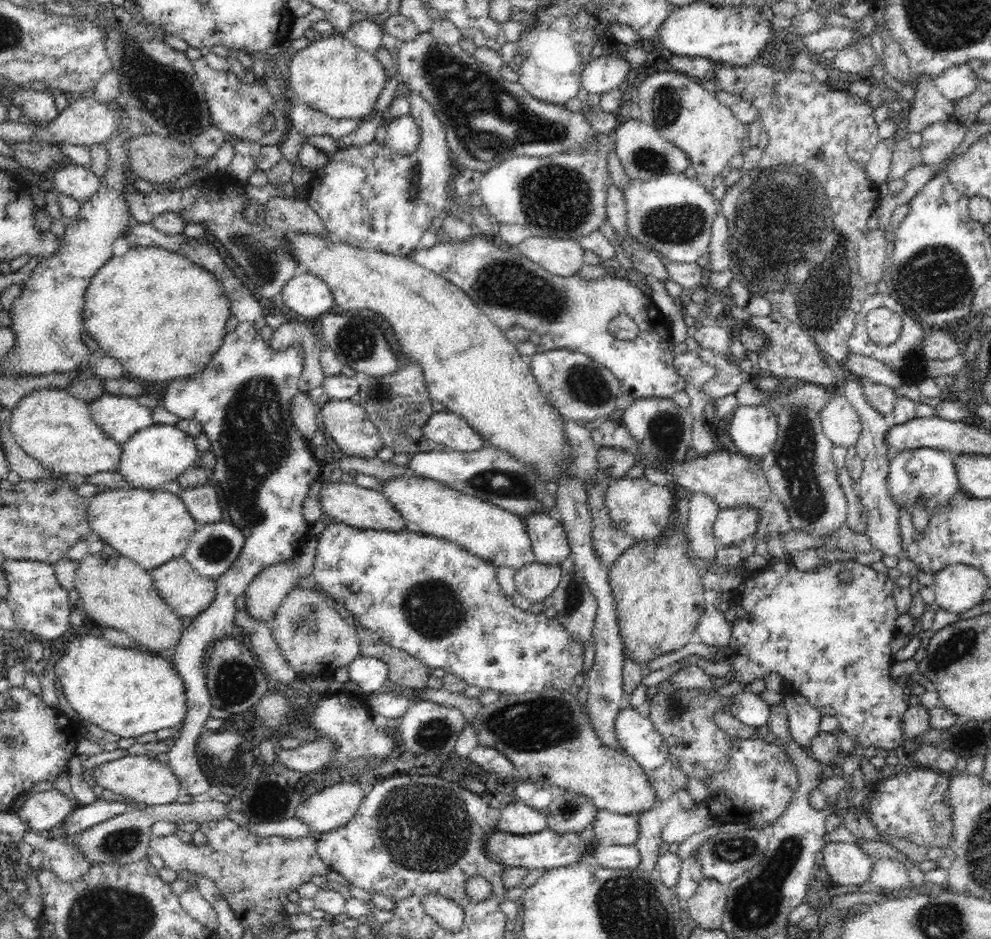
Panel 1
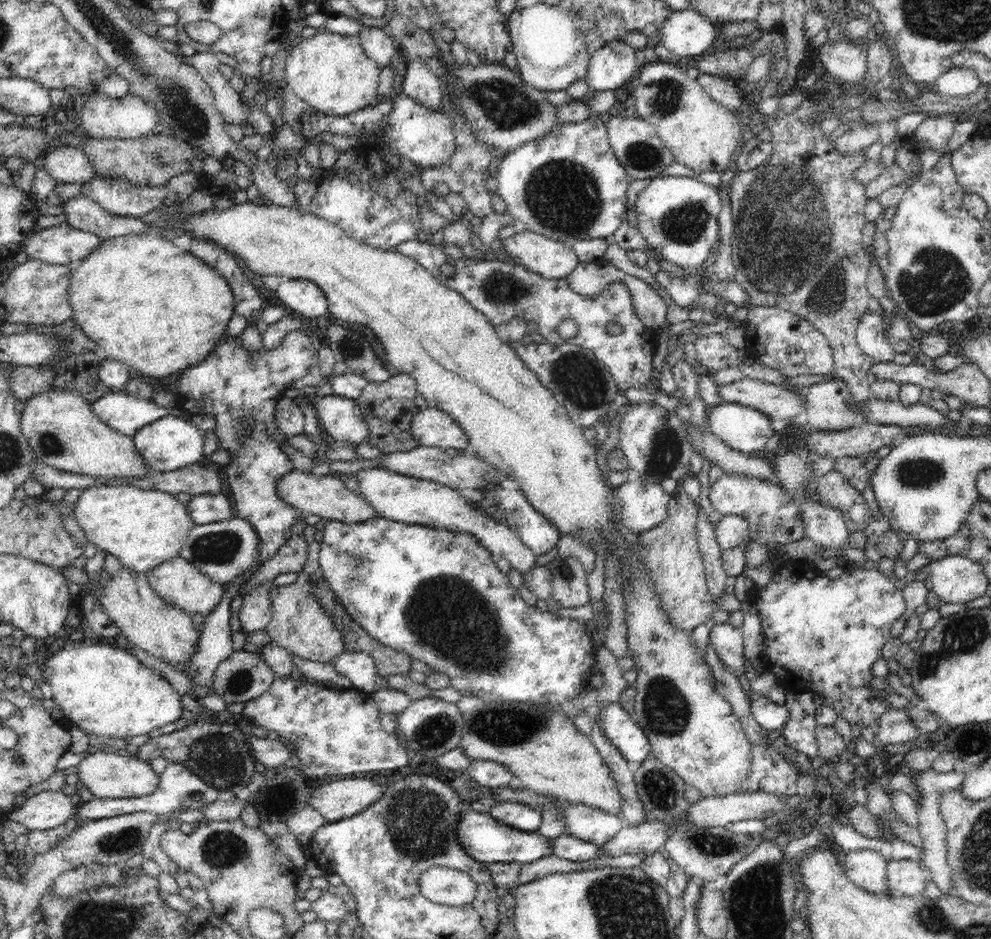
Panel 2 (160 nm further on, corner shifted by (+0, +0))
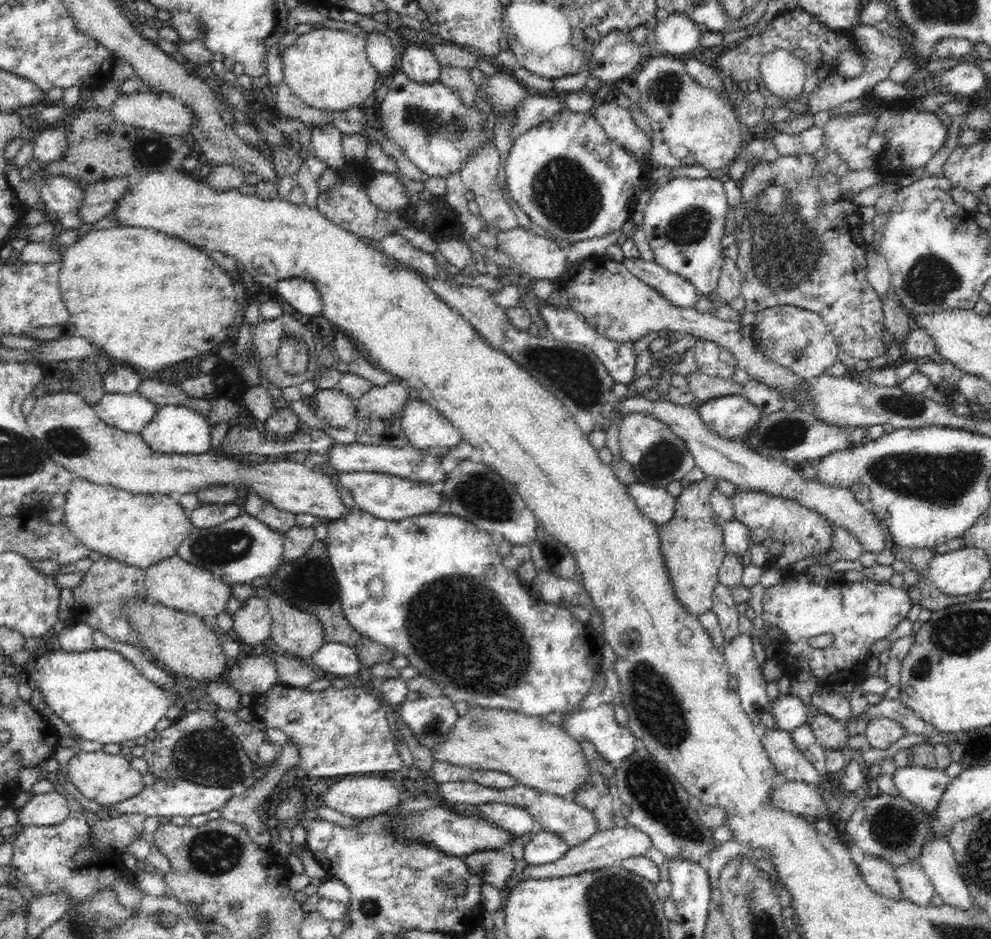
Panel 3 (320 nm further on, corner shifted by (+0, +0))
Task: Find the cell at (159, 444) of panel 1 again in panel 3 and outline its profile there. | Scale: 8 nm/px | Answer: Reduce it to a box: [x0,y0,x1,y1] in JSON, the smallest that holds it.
[140,405,212,454]

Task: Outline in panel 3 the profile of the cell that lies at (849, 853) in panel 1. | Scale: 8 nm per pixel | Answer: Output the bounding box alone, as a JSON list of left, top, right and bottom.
[858,854,904,900]

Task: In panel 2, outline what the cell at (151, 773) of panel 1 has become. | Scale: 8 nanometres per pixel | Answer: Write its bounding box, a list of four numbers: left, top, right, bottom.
[77,749,159,798]

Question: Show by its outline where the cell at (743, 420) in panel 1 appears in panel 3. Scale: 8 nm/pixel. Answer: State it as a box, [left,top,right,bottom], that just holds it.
[699,395,760,440]

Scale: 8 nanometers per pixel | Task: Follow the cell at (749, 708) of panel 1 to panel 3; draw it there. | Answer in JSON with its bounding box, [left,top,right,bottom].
[771,693,811,731]

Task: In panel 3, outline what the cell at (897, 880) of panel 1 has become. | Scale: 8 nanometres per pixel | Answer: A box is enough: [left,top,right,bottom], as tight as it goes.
[894,861,936,906]

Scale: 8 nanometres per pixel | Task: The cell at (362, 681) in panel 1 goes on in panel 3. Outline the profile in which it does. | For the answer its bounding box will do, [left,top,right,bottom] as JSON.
[309,642,362,677]

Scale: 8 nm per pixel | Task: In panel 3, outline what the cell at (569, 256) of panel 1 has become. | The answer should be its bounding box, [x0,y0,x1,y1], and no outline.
[496,227,566,280]

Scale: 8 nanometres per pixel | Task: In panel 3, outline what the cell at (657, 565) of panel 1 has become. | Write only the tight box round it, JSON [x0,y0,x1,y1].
[656,476,728,617]

